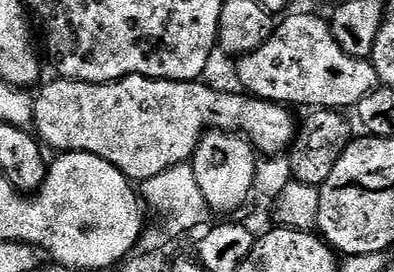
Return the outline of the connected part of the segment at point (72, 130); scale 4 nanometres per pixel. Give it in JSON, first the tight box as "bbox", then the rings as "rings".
{"bbox":[32,74,298,183],"rings":[[[132,74],[128,78],[122,78],[118,82],[74,82],[71,80],[55,80],[49,86],[44,86],[34,98],[32,108],[32,120],[34,123],[35,133],[38,135],[41,143],[45,147],[53,146],[56,152],[71,152],[73,154],[93,154],[102,160],[106,160],[110,164],[114,164],[114,168],[118,168],[133,183],[148,182],[159,179],[160,174],[168,169],[174,169],[176,165],[187,163],[192,155],[196,153],[198,144],[204,138],[205,134],[216,132],[239,132],[243,137],[247,138],[252,144],[253,150],[261,155],[283,155],[285,151],[292,145],[292,139],[296,137],[298,129],[297,119],[292,119],[293,111],[289,107],[281,106],[278,102],[267,102],[261,98],[253,98],[247,93],[240,94],[223,94],[220,90],[211,90],[208,86],[203,86],[203,81],[195,82],[171,82],[170,80],[162,80],[161,78],[143,78],[137,74]]]}

